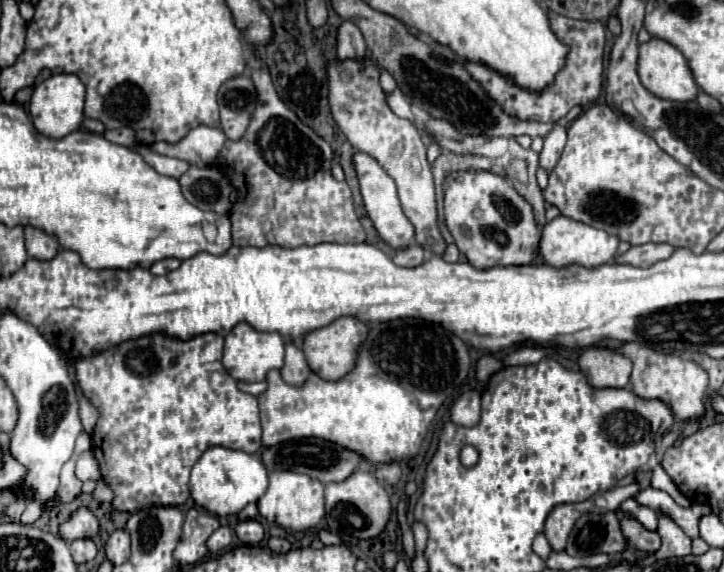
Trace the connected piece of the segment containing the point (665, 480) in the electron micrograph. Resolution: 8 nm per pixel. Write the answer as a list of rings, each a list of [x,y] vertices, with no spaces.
[[[658,464],[658,466],[654,468],[654,472],[652,472],[650,486],[652,486],[652,488],[660,488],[660,490],[668,492],[668,494],[676,500],[676,504],[680,504],[680,506],[690,506],[690,500],[686,500],[686,496],[682,496],[682,494],[678,492],[676,484],[670,480],[670,476],[664,472],[664,468],[662,468],[660,464]]]

